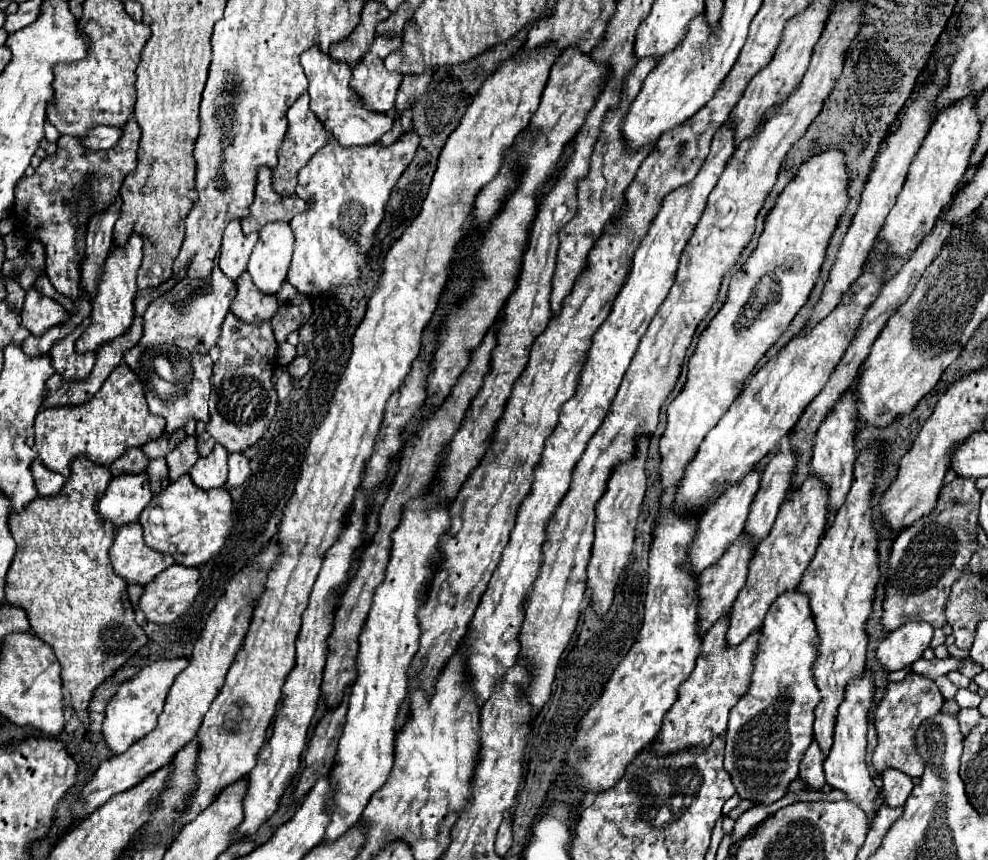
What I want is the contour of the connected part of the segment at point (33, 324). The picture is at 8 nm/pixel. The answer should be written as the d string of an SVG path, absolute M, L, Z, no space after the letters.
M30 289L26 293L24 311L22 311L22 325L32 335L42 337L46 333L46 329L66 323L68 317L70 317L68 311L54 299L40 295L36 289Z

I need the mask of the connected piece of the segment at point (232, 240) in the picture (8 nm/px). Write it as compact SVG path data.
M240 219L228 223L220 247L220 259L218 259L218 267L222 269L222 273L226 273L226 277L238 281L238 277L248 267L248 259L256 241L258 241L258 233L244 235L240 231Z

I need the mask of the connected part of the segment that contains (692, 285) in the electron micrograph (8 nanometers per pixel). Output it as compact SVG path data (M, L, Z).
M856 1L840 3L830 15L824 33L814 47L812 61L802 83L782 105L776 105L766 113L764 121L758 125L752 137L748 137L736 147L738 151L734 151L734 157L728 161L724 173L720 175L714 191L708 197L706 209L682 251L676 281L668 297L658 307L658 313L654 315L648 331L644 333L638 353L634 355L626 371L626 377L612 401L604 423L594 433L582 459L574 467L570 493L566 493L562 505L554 513L554 521L550 521L548 525L542 569L530 591L526 621L522 623L520 655L526 657L534 669L532 685L528 691L530 703L534 705L534 715L544 707L550 697L550 687L560 655L564 653L580 617L580 603L586 591L586 567L594 543L594 505L606 491L606 481L612 469L634 453L636 437L644 433L652 435L656 431L660 407L676 385L686 349L698 323L706 317L708 309L716 301L722 277L738 261L742 249L750 243L750 237L754 233L754 219L762 209L766 195L776 183L778 169L788 149L806 133L808 125L820 113L824 99L830 95L834 81L842 73L844 53L850 41L860 31L860 25L862 5Z

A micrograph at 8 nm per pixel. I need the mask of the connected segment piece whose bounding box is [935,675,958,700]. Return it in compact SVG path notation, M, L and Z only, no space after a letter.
M946 675L938 677L935 682L946 700L955 698L958 687L956 687Z

